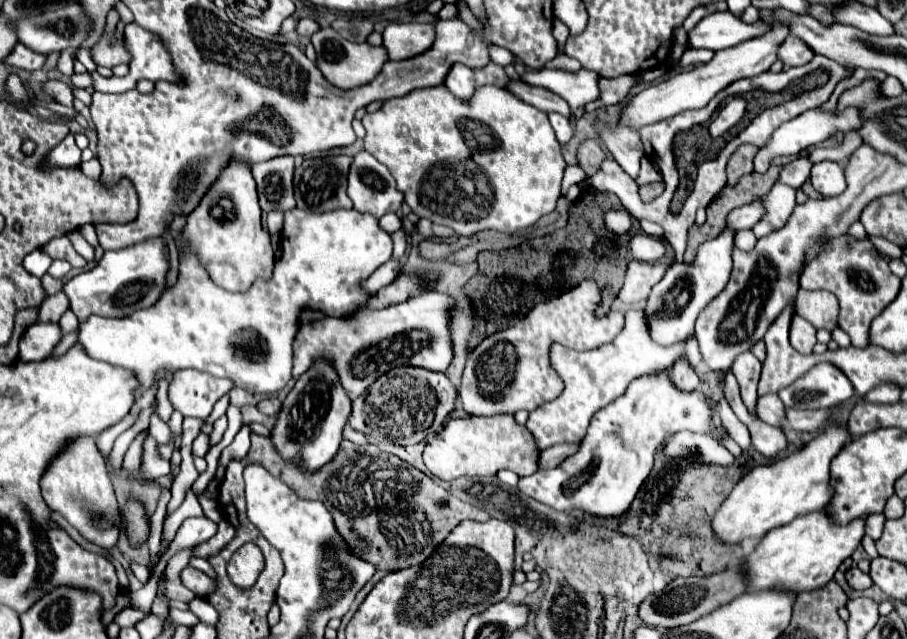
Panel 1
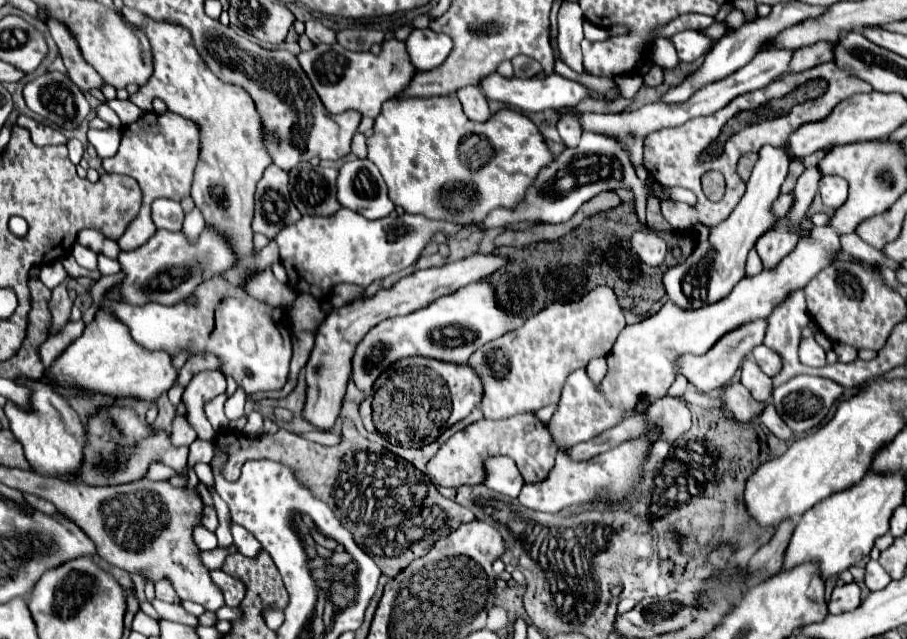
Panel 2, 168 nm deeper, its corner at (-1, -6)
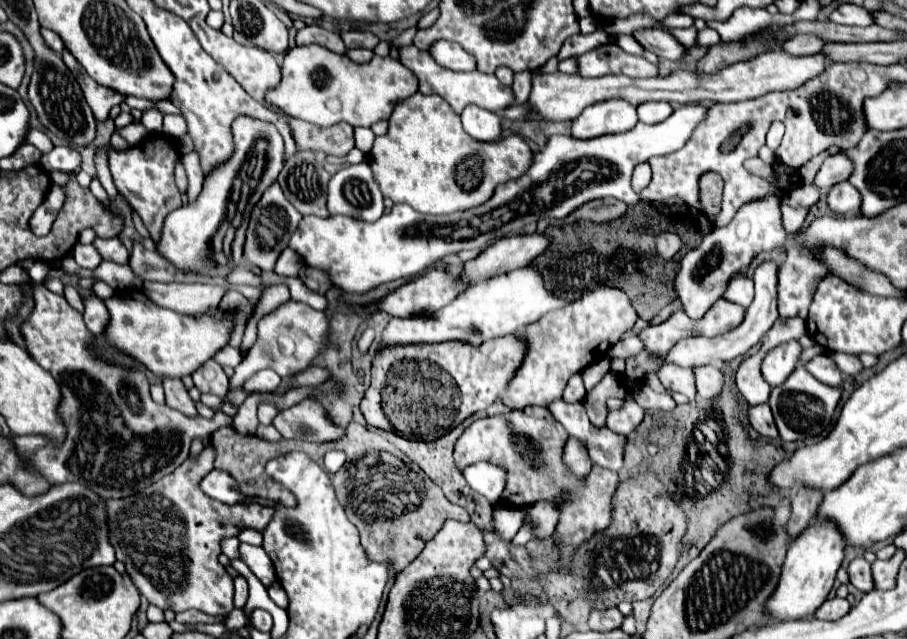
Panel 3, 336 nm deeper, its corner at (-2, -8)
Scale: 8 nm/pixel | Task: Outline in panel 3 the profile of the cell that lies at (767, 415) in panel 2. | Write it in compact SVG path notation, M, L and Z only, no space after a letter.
M769 404L751 406L751 408L749 408L749 420L751 420L751 426L753 426L761 436L779 438L779 432L777 432L777 426L775 426L775 420L773 420L773 414L771 414Z

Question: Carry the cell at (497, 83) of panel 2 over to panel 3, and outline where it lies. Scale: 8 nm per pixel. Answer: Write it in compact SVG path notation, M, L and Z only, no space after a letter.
M405 46L401 48L401 56L399 56L401 64L407 66L409 70L415 72L415 76L419 78L419 92L423 94L437 94L441 98L445 98L451 108L461 114L461 110L467 106L467 104L477 104L477 106L483 106L491 112L497 112L497 110L505 110L509 106L513 106L515 102L515 96L513 96L513 88L511 86L503 86L495 74L483 74L483 72L455 72L455 70L447 70L443 66L439 66L429 52L425 50L419 50L417 46Z

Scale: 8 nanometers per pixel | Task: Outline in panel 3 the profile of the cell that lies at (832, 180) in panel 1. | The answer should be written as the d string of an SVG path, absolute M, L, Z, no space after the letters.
M839 182L839 184L831 186L831 190L827 194L827 206L839 218L853 216L859 210L859 206L861 206L859 190L855 186L851 186L849 182Z

